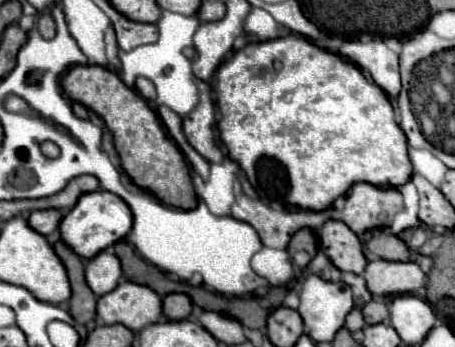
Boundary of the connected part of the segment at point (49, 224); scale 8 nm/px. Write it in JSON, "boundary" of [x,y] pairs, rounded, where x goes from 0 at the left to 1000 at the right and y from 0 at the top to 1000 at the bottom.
{"boundary":[[[75,605],[66,617],[66,628],[62,628],[62,646],[79,669],[105,680],[105,674],[114,674],[132,651],[132,634],[136,634],[132,605]]]}

